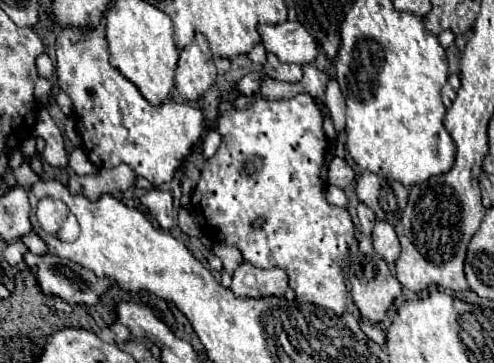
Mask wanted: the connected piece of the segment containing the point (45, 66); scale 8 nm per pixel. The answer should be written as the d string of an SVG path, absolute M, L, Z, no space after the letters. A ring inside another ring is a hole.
M41 53L41 55L37 57L37 71L39 71L41 77L47 77L47 79L53 77L55 67L53 67L53 63L51 63L51 59L49 59L47 53Z

